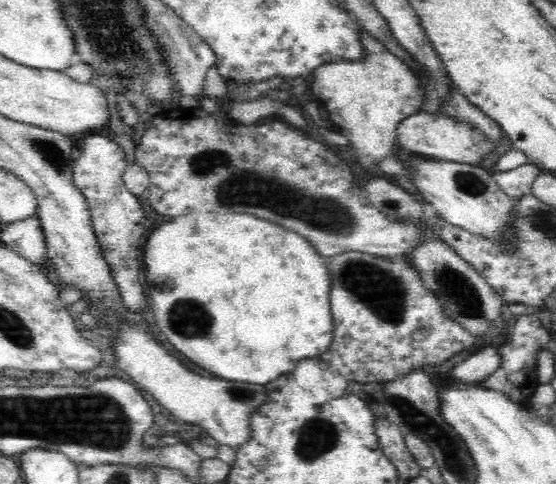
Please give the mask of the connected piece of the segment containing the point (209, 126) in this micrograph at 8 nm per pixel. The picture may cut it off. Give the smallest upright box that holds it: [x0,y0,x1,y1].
[131,106,418,260]

